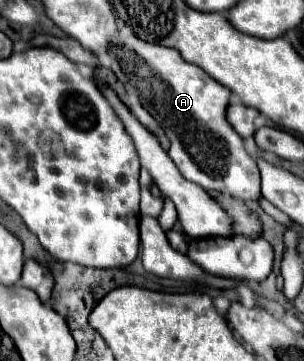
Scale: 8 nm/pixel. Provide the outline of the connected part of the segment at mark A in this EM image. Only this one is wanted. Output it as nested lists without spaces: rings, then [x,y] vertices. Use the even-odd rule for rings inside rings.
[[[115,35],[109,43],[107,59],[107,65],[111,65],[121,83],[137,87],[143,107],[169,137],[169,157],[185,179],[197,181],[207,191],[227,193],[241,201],[255,201],[257,195],[261,195],[257,163],[245,151],[243,137],[225,117],[231,97],[225,85],[217,83],[201,67],[187,63],[177,49],[139,39],[119,39],[119,35]]]

